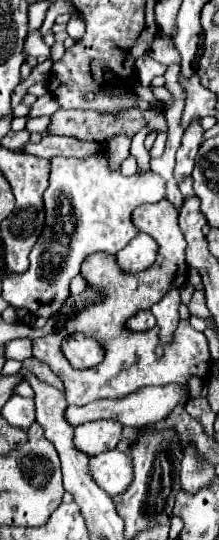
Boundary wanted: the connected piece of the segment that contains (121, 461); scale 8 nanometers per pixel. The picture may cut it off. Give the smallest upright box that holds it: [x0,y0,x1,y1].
[89,450,131,496]

